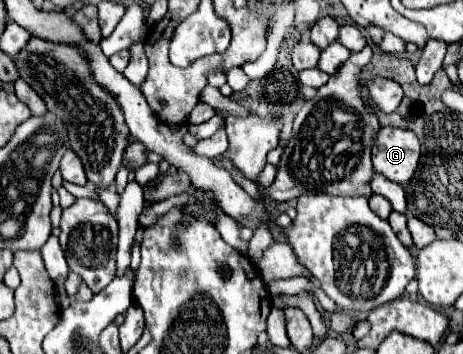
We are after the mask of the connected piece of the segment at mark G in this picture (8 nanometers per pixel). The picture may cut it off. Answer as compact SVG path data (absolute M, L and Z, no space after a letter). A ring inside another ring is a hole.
M380 127L372 147L374 171L382 173L394 183L406 185L420 159L420 141L410 129Z

